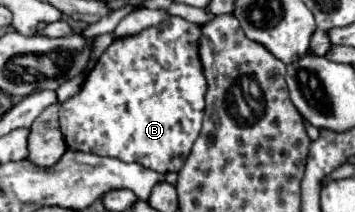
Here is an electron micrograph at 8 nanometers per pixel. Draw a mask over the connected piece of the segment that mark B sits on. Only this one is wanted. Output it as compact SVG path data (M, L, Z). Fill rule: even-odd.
M168 17L158 27L148 27L136 35L114 39L86 75L80 91L60 103L60 129L68 149L116 157L126 163L139 163L158 173L176 171L184 165L204 119L206 79L198 59L198 25L182 17Z

